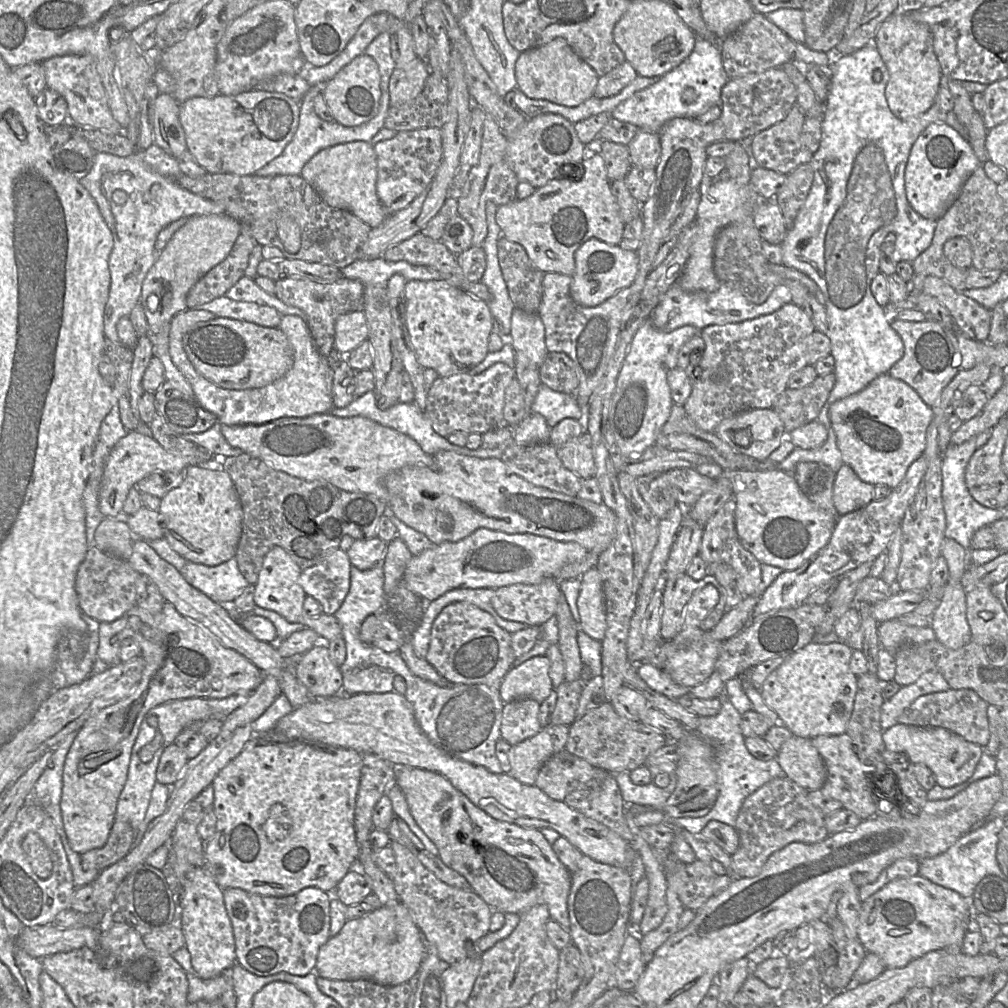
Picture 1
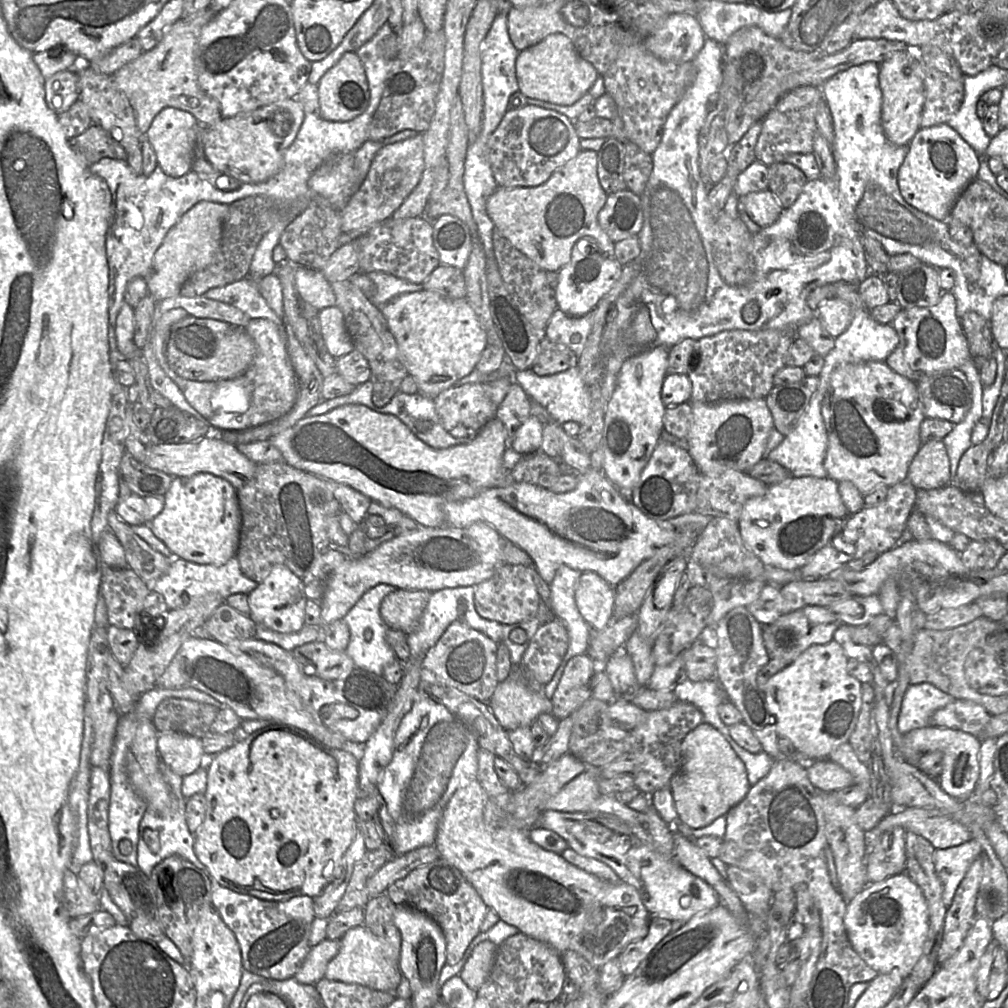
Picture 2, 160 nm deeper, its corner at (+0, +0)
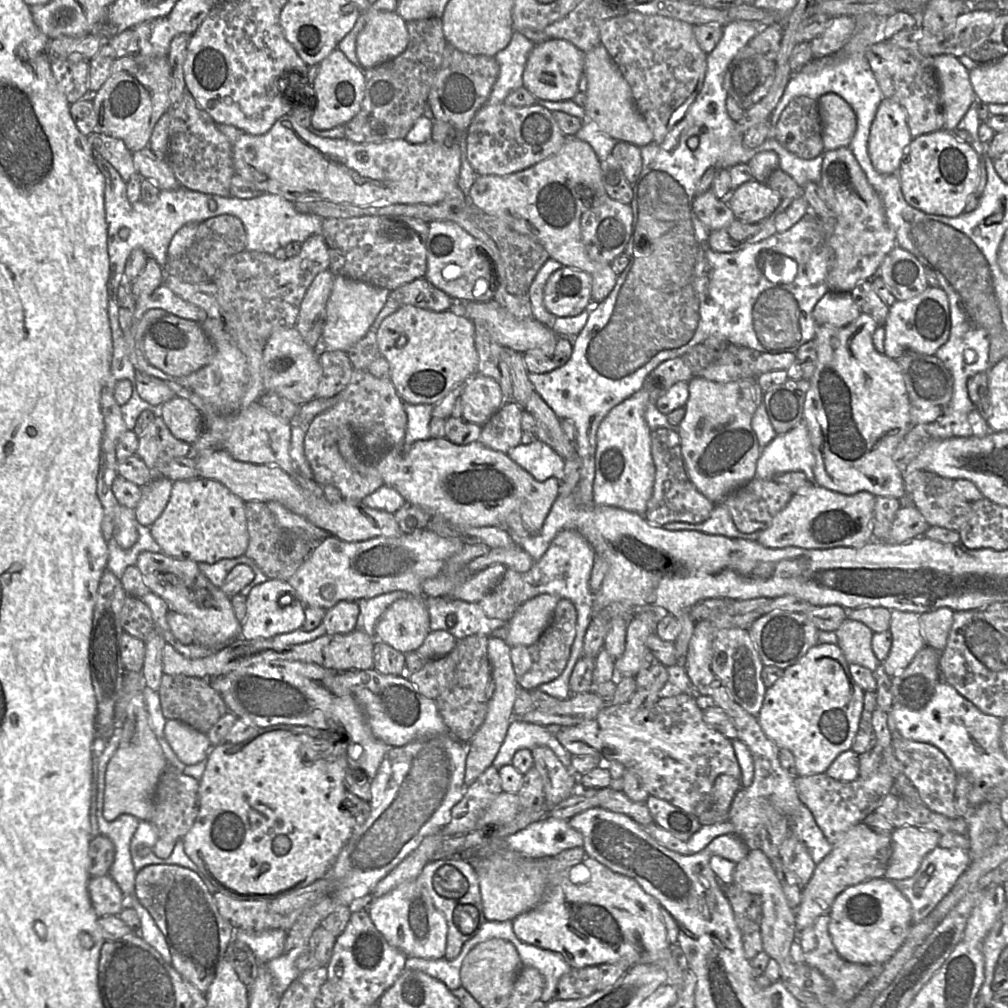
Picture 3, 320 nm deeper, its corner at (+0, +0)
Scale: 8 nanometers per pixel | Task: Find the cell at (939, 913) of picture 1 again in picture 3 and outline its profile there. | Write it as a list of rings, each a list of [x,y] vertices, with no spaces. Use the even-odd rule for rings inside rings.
[[[871,879],[852,885],[834,900],[828,931],[842,958],[849,962],[876,965],[888,961],[906,939],[912,923],[907,898],[886,879]]]

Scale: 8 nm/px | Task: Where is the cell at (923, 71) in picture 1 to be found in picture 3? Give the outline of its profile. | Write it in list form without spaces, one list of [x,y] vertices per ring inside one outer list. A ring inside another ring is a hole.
[[[884,97],[868,139],[868,153],[874,168],[881,174],[896,174],[912,140],[904,108]]]

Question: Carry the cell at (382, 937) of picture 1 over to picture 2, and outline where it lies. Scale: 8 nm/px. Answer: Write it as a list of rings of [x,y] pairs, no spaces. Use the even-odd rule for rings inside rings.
[[[366,926],[348,930],[340,938],[338,954],[328,963],[324,978],[347,984],[359,984],[371,989],[395,993],[402,980],[399,962],[391,958],[391,948]]]

